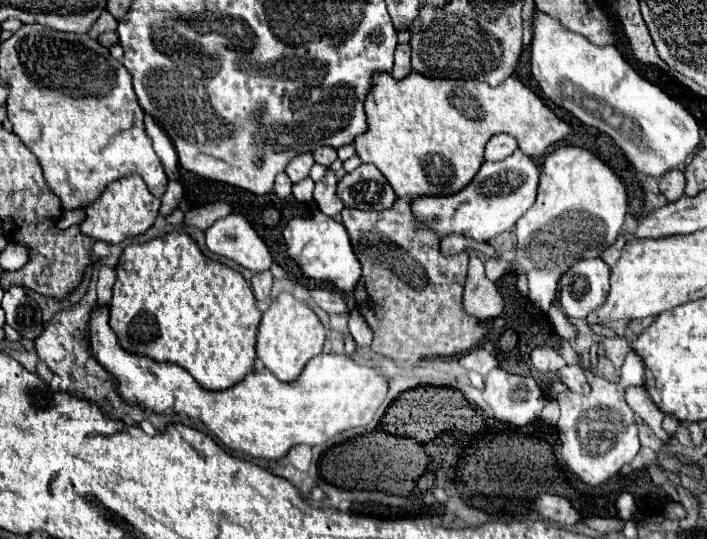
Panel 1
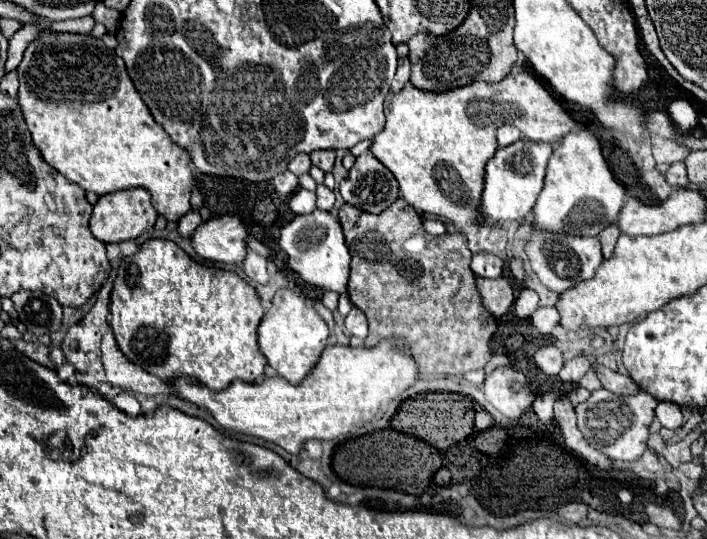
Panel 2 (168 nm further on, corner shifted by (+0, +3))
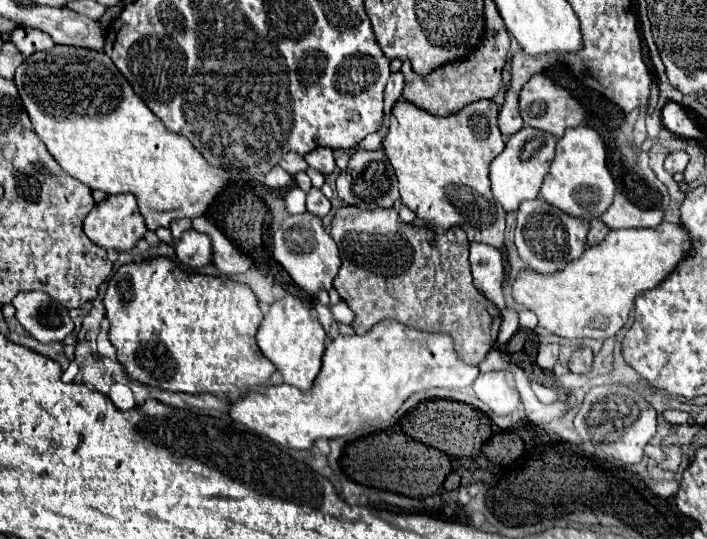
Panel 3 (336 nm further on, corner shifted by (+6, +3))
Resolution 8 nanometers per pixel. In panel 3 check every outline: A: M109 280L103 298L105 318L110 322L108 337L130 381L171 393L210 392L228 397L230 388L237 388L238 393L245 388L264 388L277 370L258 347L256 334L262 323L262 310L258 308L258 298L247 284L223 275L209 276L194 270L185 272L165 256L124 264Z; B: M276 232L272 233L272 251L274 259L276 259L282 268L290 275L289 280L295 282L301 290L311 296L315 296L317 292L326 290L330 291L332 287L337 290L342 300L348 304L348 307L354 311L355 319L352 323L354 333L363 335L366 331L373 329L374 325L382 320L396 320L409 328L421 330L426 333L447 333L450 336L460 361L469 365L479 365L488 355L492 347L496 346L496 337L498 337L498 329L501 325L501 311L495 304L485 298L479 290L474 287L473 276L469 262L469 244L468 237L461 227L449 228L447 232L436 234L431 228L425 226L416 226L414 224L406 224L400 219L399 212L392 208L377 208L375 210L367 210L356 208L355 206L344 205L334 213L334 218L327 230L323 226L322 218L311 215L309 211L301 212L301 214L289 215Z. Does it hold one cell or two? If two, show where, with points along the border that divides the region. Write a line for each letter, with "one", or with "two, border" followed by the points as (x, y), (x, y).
A: one
B: two, border (328, 230), (333, 242), (337, 246), (341, 259), (340, 267), (332, 281), (333, 286)

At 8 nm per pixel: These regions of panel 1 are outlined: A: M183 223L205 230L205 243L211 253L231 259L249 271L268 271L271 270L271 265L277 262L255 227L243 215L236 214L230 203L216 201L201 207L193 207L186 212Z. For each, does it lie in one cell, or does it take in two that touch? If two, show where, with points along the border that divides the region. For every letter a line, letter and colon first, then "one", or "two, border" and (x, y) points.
A: two, border (234, 213), (217, 218), (205, 230)

